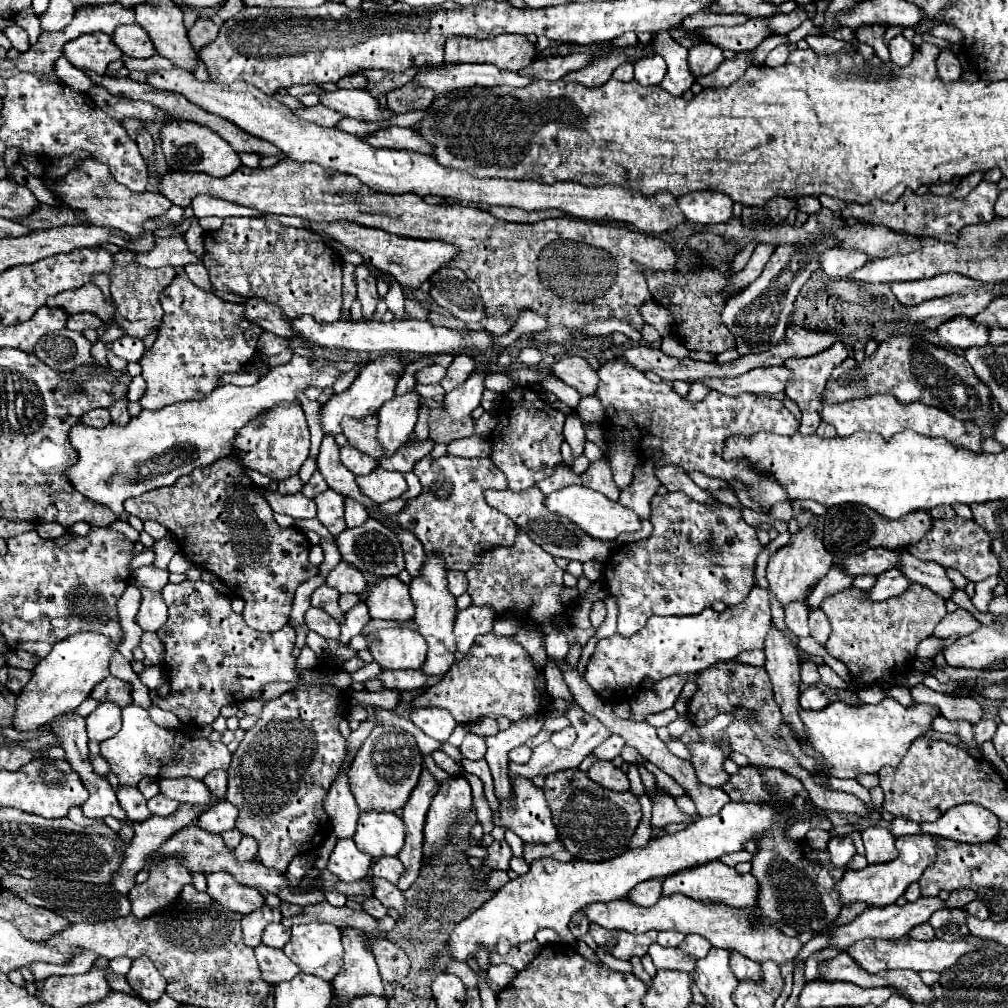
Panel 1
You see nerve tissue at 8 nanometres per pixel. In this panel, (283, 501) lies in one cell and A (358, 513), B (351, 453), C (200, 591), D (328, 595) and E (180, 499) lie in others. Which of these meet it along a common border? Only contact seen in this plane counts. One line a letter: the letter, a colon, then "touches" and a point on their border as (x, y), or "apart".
A: apart
B: apart
C: apart
D: apart
E: touches (266, 500)

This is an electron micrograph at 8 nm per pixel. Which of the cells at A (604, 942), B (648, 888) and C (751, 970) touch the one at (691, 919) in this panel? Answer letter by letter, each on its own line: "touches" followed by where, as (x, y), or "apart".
A: touches (623, 930)
B: touches (641, 904)
C: touches (746, 956)

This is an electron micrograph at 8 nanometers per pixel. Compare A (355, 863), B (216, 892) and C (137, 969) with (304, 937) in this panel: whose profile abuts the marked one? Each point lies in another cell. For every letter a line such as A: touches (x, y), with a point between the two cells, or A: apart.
A: apart
B: apart
C: apart

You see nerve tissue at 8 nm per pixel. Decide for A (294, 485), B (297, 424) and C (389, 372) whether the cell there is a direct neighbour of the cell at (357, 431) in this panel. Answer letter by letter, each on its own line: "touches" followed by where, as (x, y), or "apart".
A: apart
B: apart
C: touches (355, 419)

